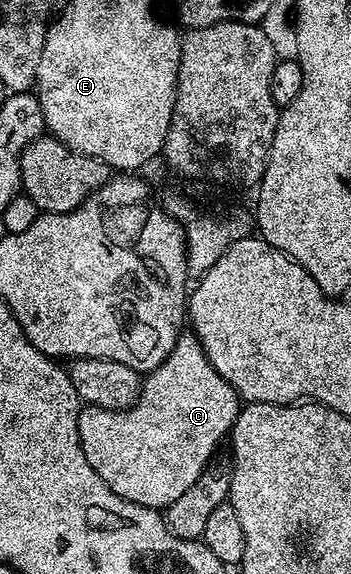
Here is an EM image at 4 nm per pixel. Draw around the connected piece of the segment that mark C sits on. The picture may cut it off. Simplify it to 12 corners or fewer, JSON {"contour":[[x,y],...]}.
{"contour":[[182,333],[79,441],[119,497],[179,501],[243,400]]}

